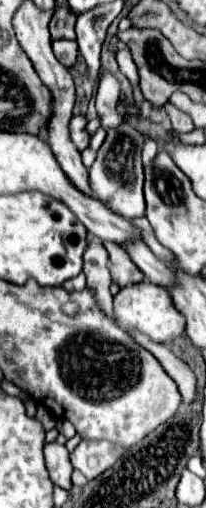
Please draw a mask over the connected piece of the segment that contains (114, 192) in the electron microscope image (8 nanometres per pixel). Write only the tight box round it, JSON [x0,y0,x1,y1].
[89,124,145,220]

